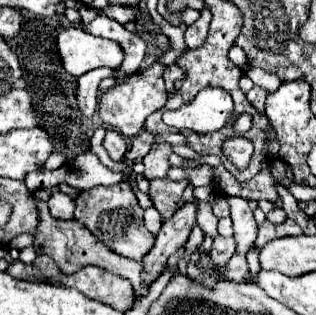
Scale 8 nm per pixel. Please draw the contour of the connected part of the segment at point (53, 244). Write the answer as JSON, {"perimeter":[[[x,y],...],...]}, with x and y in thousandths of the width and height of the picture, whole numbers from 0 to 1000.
{"perimeter":[[[114,632],[114,657],[120,657],[120,676],[127,676],[127,714],[108,740],[108,797],[114,810],[152,810],[177,829],[177,841],[203,860],[203,867],[241,867],[253,848],[272,848],[272,841],[304,841],[304,848],[323,848],[323,854],[342,854],[354,867],[373,867],[399,886],[411,886],[418,911],[424,911],[424,930],[443,943],[443,937],[462,937],[468,930],[468,911],[456,911],[449,898],[449,835],[443,829],[418,829],[418,822],[392,822],[367,803],[354,803],[329,771],[316,771],[266,714],[253,714],[247,702],[222,695],[222,702],[203,702],[203,695],[177,695],[152,676],[152,651],[139,638],[120,638]]]}

